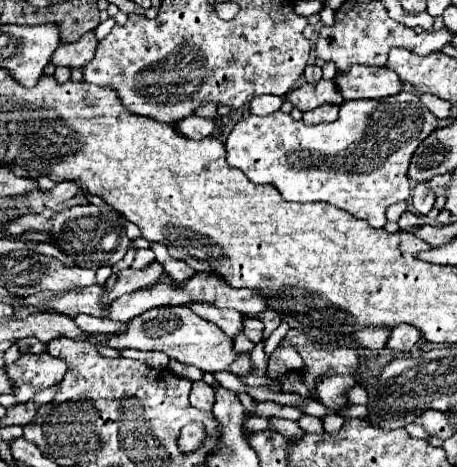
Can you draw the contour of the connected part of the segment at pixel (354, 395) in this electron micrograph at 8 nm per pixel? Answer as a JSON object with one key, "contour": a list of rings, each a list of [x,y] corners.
{"contour":[[[354,384],[352,388],[346,390],[346,400],[348,400],[350,404],[366,404],[366,402],[368,402],[366,388],[360,386],[360,384]]]}

